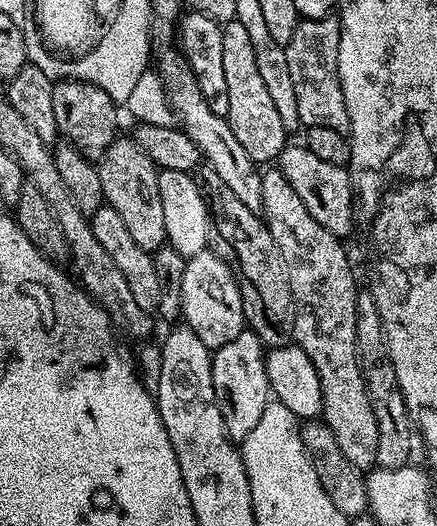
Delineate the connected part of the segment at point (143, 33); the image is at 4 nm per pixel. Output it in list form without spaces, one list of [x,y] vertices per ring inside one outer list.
[[[127,16],[115,20],[115,32],[111,32],[111,36],[103,40],[103,48],[95,48],[95,56],[87,56],[83,64],[55,64],[55,60],[51,60],[51,56],[43,56],[39,48],[35,48],[35,59],[30,63],[43,70],[53,81],[84,80],[93,86],[101,86],[101,90],[105,90],[111,100],[125,102],[141,74],[148,71],[152,63],[152,23],[152,16]]]

